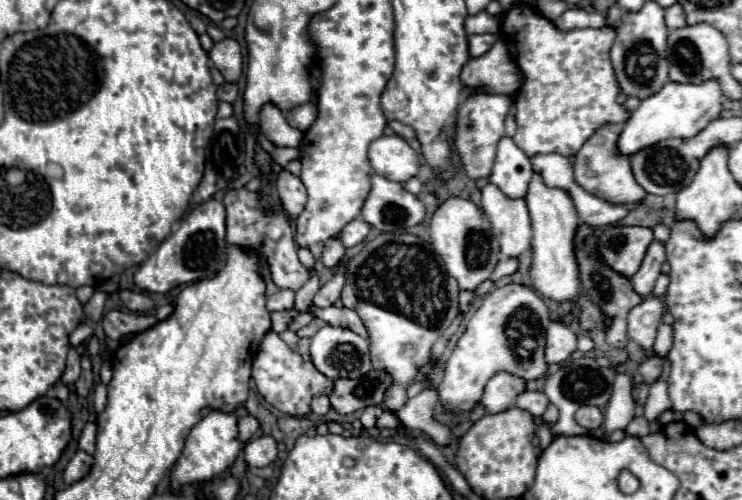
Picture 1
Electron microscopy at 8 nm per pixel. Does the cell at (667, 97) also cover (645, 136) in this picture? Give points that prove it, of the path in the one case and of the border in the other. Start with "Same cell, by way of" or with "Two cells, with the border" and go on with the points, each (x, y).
Same cell, by way of (661, 117)

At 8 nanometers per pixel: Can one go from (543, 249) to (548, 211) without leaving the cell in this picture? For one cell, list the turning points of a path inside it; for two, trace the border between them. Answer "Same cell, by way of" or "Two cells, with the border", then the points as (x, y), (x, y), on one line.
Same cell, by way of (552, 230)

